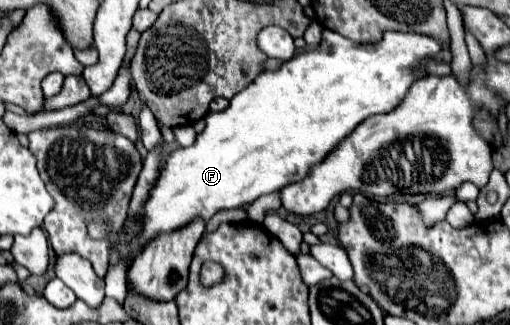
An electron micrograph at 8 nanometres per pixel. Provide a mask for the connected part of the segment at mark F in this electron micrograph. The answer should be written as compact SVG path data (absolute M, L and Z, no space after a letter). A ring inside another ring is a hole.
M325 28L317 48L303 50L289 62L283 62L275 72L261 72L247 88L231 98L227 110L207 114L207 128L197 136L193 146L179 148L167 158L167 164L145 202L145 228L129 244L131 254L136 257L141 246L157 232L177 230L193 218L209 220L219 210L247 206L263 194L277 192L291 182L303 180L311 166L323 162L323 158L327 158L327 154L333 152L365 118L395 110L417 80L415 72L421 64L425 64L425 76L447 76L449 64L433 60L433 54L441 50L443 44L427 34L383 32L383 38L377 44L355 44Z

